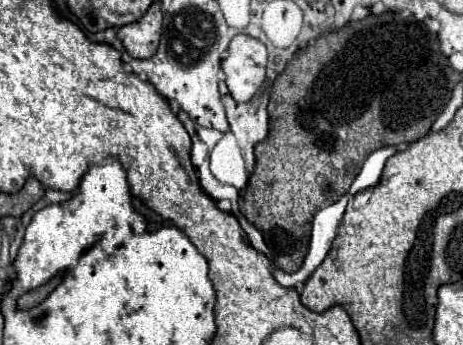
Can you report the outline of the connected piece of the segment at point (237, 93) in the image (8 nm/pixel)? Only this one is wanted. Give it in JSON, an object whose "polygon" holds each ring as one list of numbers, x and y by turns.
{"polygon":[[236,35,230,41,228,53,222,59,222,71,230,95,238,103,246,103,254,97,266,79,266,47,250,35]]}

